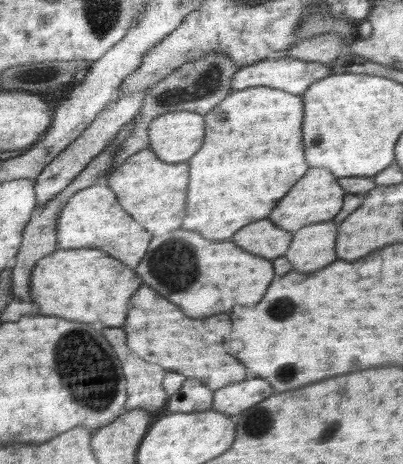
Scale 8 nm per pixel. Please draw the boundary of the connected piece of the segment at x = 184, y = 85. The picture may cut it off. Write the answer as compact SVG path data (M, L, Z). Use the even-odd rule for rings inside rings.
M206 53L202 59L192 63L186 63L182 67L176 67L170 75L160 79L158 84L152 86L146 93L145 100L142 102L142 109L129 126L128 137L122 141L118 147L116 156L113 158L110 167L96 179L96 183L106 182L108 176L114 170L122 167L136 152L148 148L150 144L149 127L158 116L163 116L172 112L189 111L198 112L204 116L212 111L218 104L221 104L232 92L230 81L232 75L238 71L238 65L224 53Z

